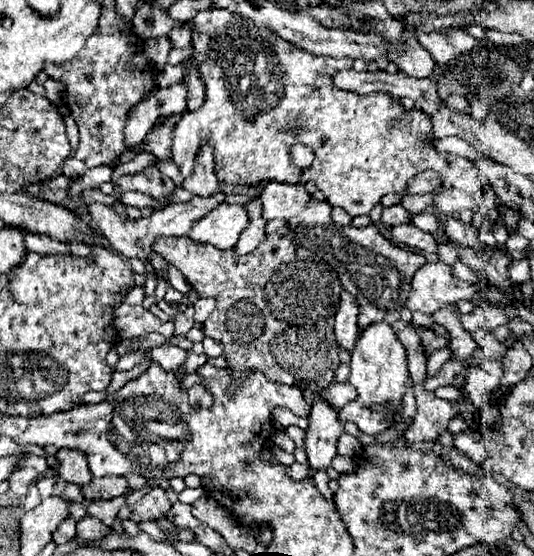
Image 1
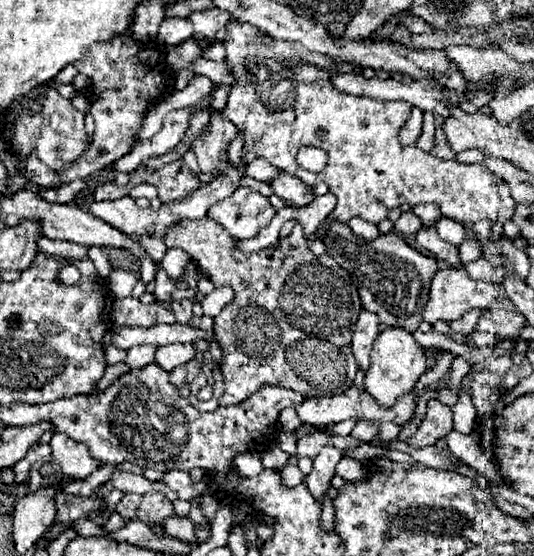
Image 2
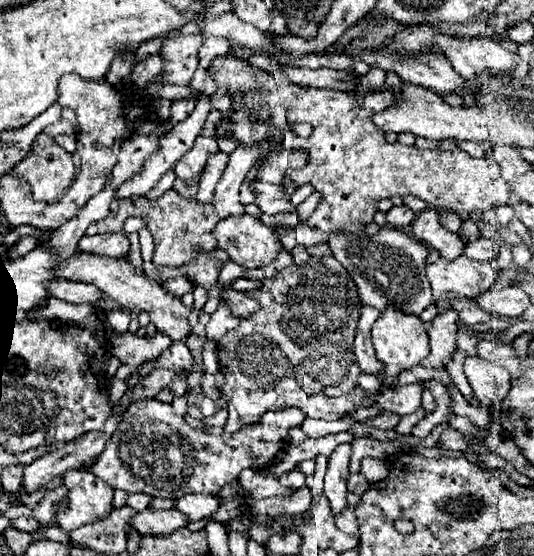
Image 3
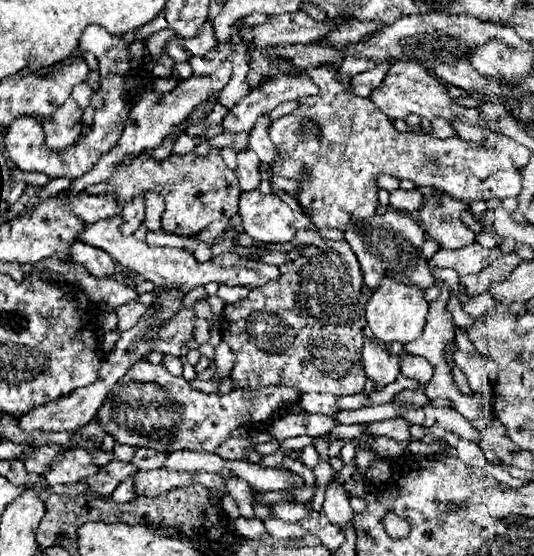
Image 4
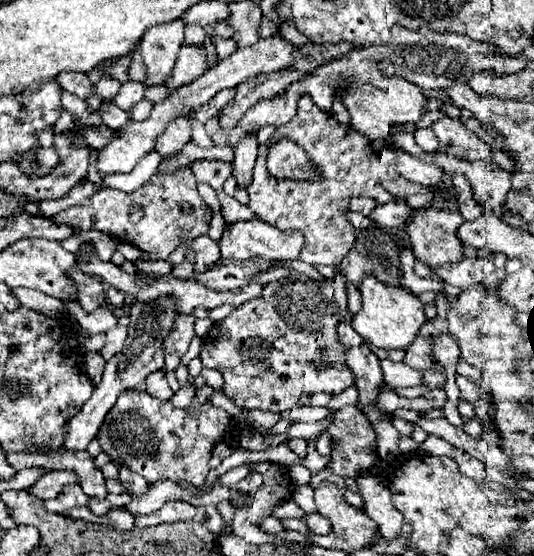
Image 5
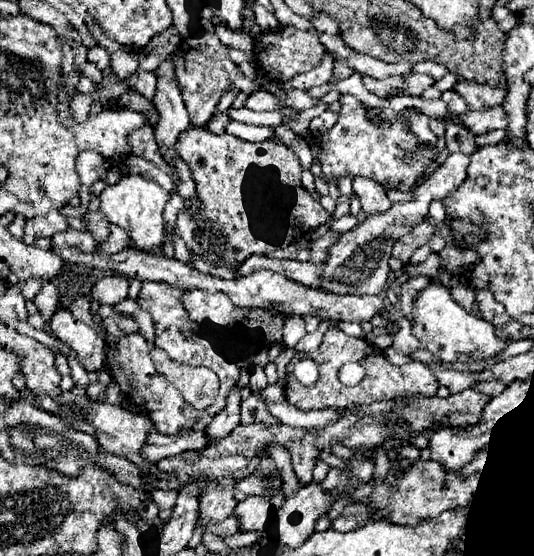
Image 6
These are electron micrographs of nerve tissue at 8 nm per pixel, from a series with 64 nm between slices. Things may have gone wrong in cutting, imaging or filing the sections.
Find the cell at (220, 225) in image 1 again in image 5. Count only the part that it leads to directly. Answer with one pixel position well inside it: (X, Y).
(244, 240)

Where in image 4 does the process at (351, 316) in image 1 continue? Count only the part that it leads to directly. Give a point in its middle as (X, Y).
(379, 368)

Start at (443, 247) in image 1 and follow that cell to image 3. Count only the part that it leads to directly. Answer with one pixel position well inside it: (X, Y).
(470, 230)

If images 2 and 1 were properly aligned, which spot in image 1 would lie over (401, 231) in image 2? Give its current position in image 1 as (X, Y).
(384, 224)

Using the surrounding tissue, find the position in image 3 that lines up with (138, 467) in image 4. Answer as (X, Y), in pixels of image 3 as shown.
(147, 513)

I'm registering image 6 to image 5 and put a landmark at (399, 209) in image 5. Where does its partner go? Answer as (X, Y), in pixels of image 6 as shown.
(101, 297)

